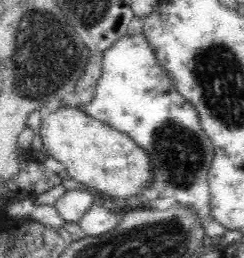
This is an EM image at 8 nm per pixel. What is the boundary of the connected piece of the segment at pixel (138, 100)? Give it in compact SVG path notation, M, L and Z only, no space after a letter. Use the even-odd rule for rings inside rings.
M142 32L138 35L120 37L112 46L103 51L103 67L100 78L97 80L95 95L87 105L80 105L81 110L96 120L107 124L116 131L127 134L135 141L136 145L149 154L153 168L153 180L150 188L153 191L152 198L174 198L177 206L183 206L197 214L200 225L204 229L204 236L214 240L226 229L212 217L209 210L209 182L208 172L212 167L215 148L212 140L201 128L196 109L176 91L172 81L162 71L160 63L148 47L146 37Z

